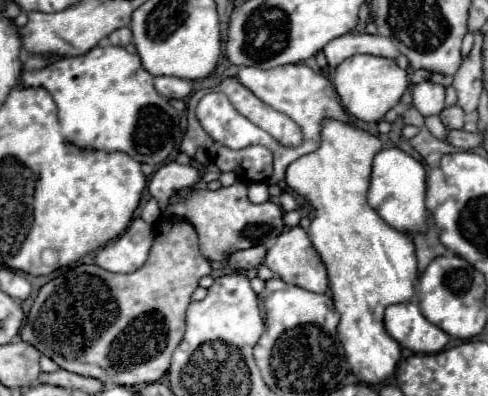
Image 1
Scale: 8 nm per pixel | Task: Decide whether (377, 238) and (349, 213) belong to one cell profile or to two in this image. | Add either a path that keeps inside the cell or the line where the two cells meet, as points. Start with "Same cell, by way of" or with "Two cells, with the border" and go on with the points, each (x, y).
Same cell, by way of (365, 229)

